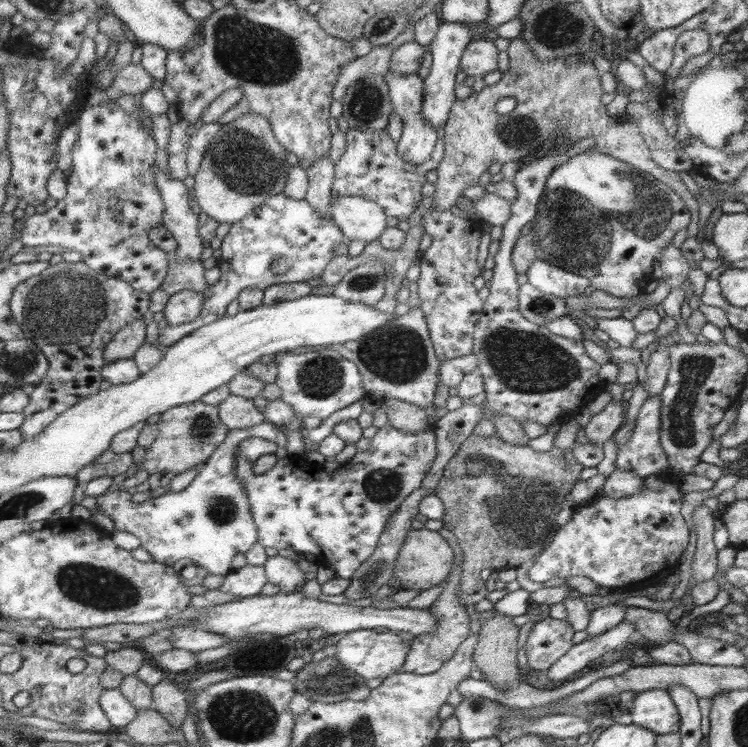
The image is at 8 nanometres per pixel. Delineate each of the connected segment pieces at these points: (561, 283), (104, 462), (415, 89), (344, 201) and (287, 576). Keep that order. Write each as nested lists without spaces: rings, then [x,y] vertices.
[[[538,259],[531,263],[525,275],[528,278],[528,283],[539,292],[559,298],[582,295],[583,290],[590,285],[590,280],[587,277],[566,272],[561,268],[556,268],[553,264]]]
[[[107,449],[87,466],[80,468],[74,477],[85,484],[92,478],[117,476],[117,474],[124,473],[129,466],[131,466],[131,459],[128,453],[115,454]]]
[[[389,70],[383,77],[388,88],[388,97],[392,104],[392,112],[395,112],[399,116],[403,126],[401,138],[396,143],[397,156],[413,165],[430,161],[433,147],[435,146],[435,142],[437,142],[437,132],[421,117],[422,79],[416,73],[400,75]]]
[[[343,196],[330,205],[332,221],[349,240],[377,241],[383,232],[386,214],[371,200]]]
[[[274,555],[262,564],[268,582],[278,586],[282,593],[295,593],[301,591],[305,584],[305,575],[297,563],[289,558]]]

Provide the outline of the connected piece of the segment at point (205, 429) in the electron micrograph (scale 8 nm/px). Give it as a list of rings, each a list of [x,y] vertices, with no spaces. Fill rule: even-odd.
[[[200,400],[162,412],[155,425],[158,432],[145,448],[145,460],[137,469],[146,470],[149,475],[154,472],[179,474],[196,464],[203,464],[229,431],[224,424],[220,424],[217,407]]]

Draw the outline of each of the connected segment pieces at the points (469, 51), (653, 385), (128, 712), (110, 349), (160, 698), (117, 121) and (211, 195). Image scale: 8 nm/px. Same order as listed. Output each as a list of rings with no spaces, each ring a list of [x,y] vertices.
[[[473,38],[462,52],[458,68],[466,76],[481,77],[497,70],[497,53],[493,41]]]
[[[659,346],[650,353],[645,372],[639,378],[639,382],[648,394],[647,398],[660,394],[666,383],[668,367],[668,347]]]
[[[118,688],[103,689],[98,703],[112,728],[129,724],[136,715],[136,708],[120,693]]]
[[[138,318],[116,332],[104,346],[103,360],[107,363],[114,360],[131,359],[134,350],[147,342],[145,325],[143,320]]]
[[[165,675],[159,683],[152,686],[152,708],[162,714],[173,730],[180,730],[187,714],[189,693],[181,691],[171,676]]]
[[[106,101],[95,106],[83,106],[81,113],[78,114],[79,130],[77,134],[77,140],[75,140],[71,148],[71,174],[66,177],[66,196],[63,200],[57,202],[53,208],[47,209],[43,214],[33,214],[25,218],[23,229],[21,229],[21,237],[19,240],[23,243],[23,247],[34,246],[59,246],[64,248],[65,251],[77,252],[81,255],[81,262],[85,264],[93,273],[100,274],[101,276],[115,277],[119,280],[124,280],[127,284],[131,285],[131,288],[135,290],[150,294],[157,287],[160,286],[164,279],[165,271],[167,271],[167,258],[169,254],[159,250],[157,246],[153,245],[149,241],[147,232],[153,228],[153,226],[160,226],[162,224],[163,216],[163,202],[159,196],[159,190],[157,190],[153,178],[153,164],[155,162],[155,151],[157,146],[145,128],[141,126],[141,120],[137,116],[131,116],[127,112],[123,112],[123,109],[115,101]]]
[[[243,115],[235,118],[219,129],[219,135],[207,146],[203,153],[201,165],[194,175],[193,192],[197,205],[205,215],[215,219],[218,224],[233,224],[247,216],[254,208],[259,207],[268,197],[282,193],[287,176],[288,163],[285,150],[275,141],[267,118],[261,115]]]

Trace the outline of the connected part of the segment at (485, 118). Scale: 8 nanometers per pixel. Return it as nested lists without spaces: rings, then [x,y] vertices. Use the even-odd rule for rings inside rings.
[[[519,37],[510,41],[506,53],[508,54],[509,65],[508,69],[502,72],[499,82],[485,85],[479,92],[471,92],[466,98],[455,99],[451,104],[449,116],[447,116],[443,128],[443,131],[445,131],[443,158],[435,168],[437,180],[433,184],[435,193],[431,196],[434,208],[430,207],[429,210],[449,211],[455,205],[455,202],[458,202],[458,199],[463,196],[463,190],[476,185],[481,174],[487,172],[490,165],[495,162],[501,165],[507,162],[527,162],[542,154],[549,156],[553,146],[564,145],[565,149],[580,139],[592,136],[594,146],[591,150],[595,150],[599,154],[607,154],[615,160],[621,160],[635,170],[649,174],[654,180],[656,179],[675,192],[684,203],[687,211],[690,212],[690,221],[686,226],[686,236],[695,237],[695,234],[697,234],[697,218],[700,214],[699,204],[695,202],[696,198],[693,198],[687,191],[685,184],[679,178],[679,174],[663,170],[651,160],[647,145],[645,145],[643,137],[639,135],[639,127],[635,125],[635,121],[627,118],[617,117],[612,119],[609,117],[605,105],[599,101],[603,92],[599,84],[599,74],[591,60],[577,62],[573,65],[565,64],[565,59],[539,60],[530,51],[526,42]],[[507,96],[515,98],[515,108],[509,114],[501,114],[501,116],[495,114],[496,102]]]

